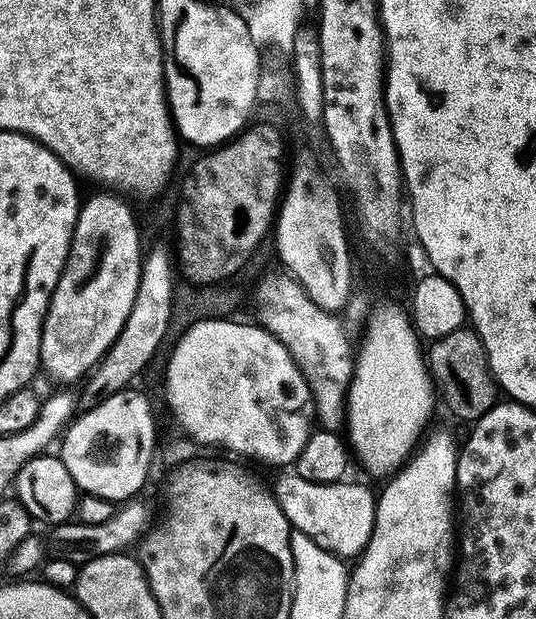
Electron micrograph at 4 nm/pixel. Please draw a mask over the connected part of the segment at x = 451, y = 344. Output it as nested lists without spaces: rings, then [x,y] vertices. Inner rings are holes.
[[[464,328],[441,341],[436,341],[427,350],[429,373],[439,391],[440,397],[449,405],[449,410],[457,418],[468,424],[476,423],[487,412],[499,404],[499,387],[489,366],[489,354],[476,330]]]

